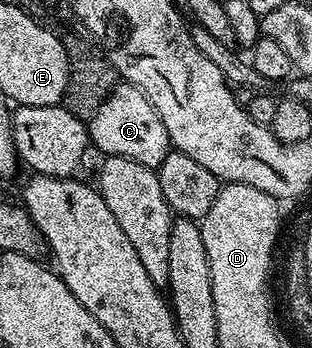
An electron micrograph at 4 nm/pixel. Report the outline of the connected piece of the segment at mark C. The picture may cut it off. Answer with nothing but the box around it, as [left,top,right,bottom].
[89,82,172,170]

